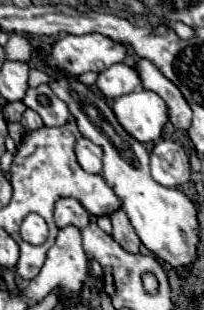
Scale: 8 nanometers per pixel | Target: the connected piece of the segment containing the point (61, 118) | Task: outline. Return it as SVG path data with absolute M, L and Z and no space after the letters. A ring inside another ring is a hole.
M41 84L37 88L29 88L23 104L31 110L35 110L45 126L63 126L69 120L69 108L55 96L55 92L49 88L49 84Z

